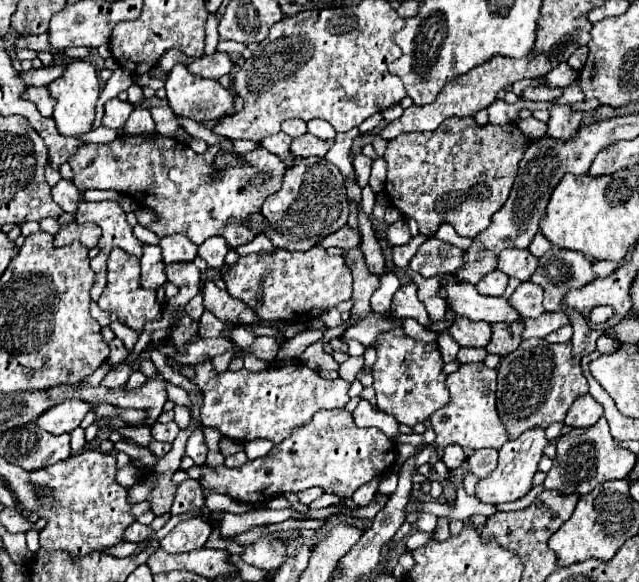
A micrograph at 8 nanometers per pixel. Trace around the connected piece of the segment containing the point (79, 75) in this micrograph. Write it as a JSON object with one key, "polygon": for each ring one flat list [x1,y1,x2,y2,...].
{"polygon":[[75,60,67,64,65,76,55,80,55,84,49,84,51,98,55,98,53,120,61,136,81,136,91,130,93,120,95,120,95,102,99,98,99,90,101,90,101,84,99,84,95,68,83,60]]}

